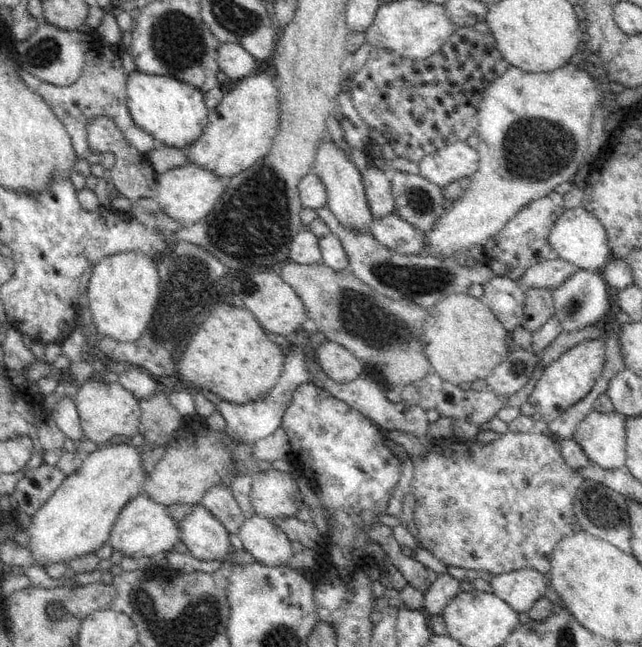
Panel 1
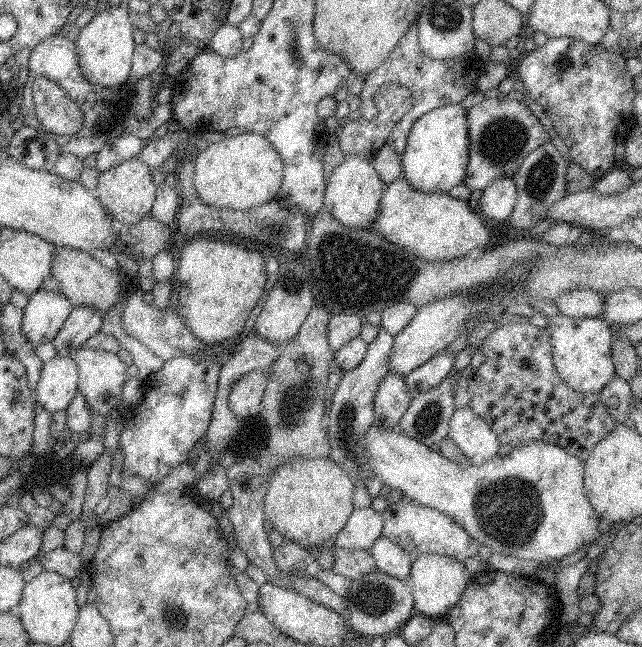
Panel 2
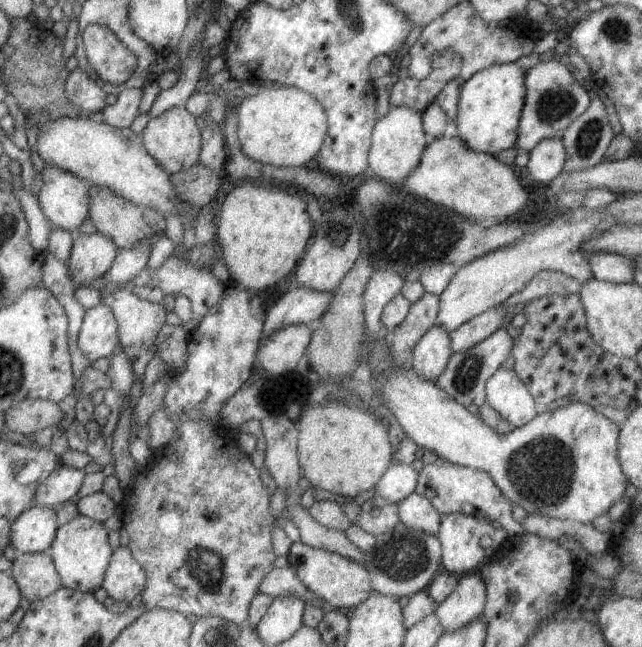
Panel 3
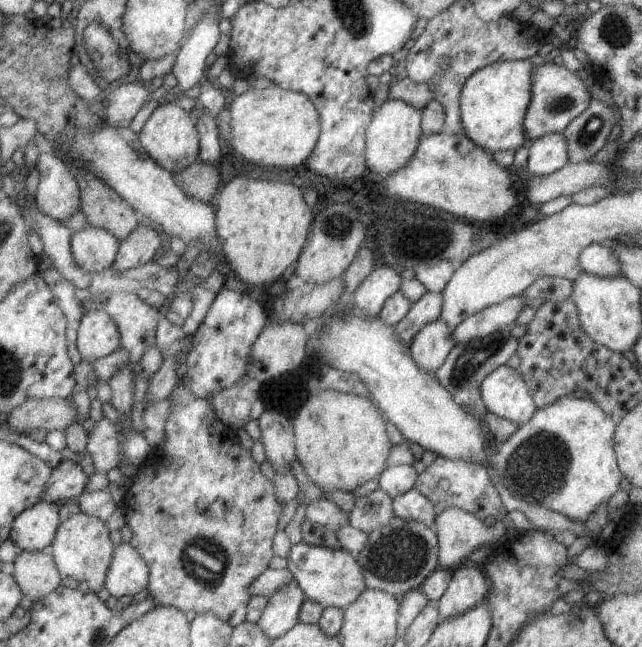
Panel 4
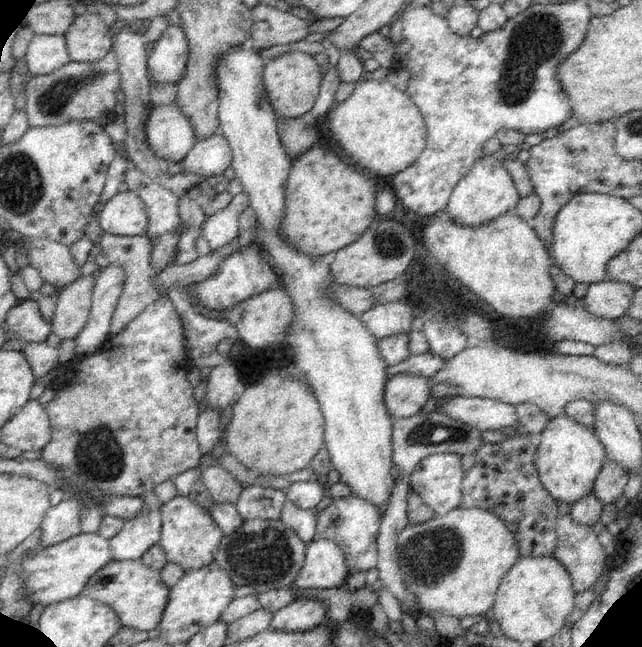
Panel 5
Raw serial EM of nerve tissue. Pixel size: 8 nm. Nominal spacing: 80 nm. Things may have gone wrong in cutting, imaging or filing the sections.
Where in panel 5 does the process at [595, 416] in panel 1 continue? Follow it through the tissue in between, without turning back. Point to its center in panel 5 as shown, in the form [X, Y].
[136, 535]

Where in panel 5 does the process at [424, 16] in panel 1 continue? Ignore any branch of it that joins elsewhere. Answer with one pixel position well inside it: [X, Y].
[569, 459]

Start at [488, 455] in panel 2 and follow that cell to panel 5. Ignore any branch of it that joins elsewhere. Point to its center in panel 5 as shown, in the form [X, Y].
[437, 479]

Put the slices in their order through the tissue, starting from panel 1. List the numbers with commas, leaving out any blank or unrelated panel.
1, 2, 3, 4, 5

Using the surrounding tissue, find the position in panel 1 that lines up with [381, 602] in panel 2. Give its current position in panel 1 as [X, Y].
[576, 301]

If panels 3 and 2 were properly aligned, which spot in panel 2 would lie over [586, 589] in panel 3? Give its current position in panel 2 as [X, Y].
[555, 622]

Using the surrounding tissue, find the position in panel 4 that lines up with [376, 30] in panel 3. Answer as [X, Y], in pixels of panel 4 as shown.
[376, 30]

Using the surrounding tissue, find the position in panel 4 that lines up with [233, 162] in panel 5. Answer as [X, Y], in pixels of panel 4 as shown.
[160, 234]

